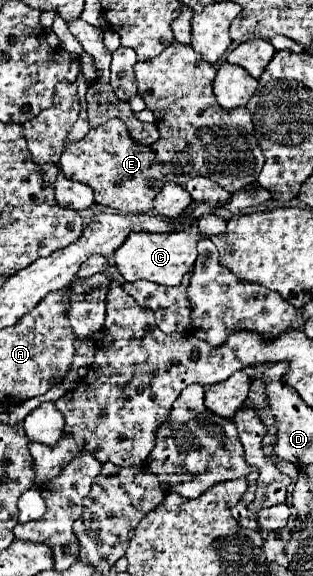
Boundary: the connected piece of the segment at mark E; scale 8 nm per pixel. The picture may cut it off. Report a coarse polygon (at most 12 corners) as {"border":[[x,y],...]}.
{"border":[[173,42],[137,62],[159,140],[112,118],[65,146],[95,202],[147,212],[165,182],[245,190],[263,168],[247,108]]}

